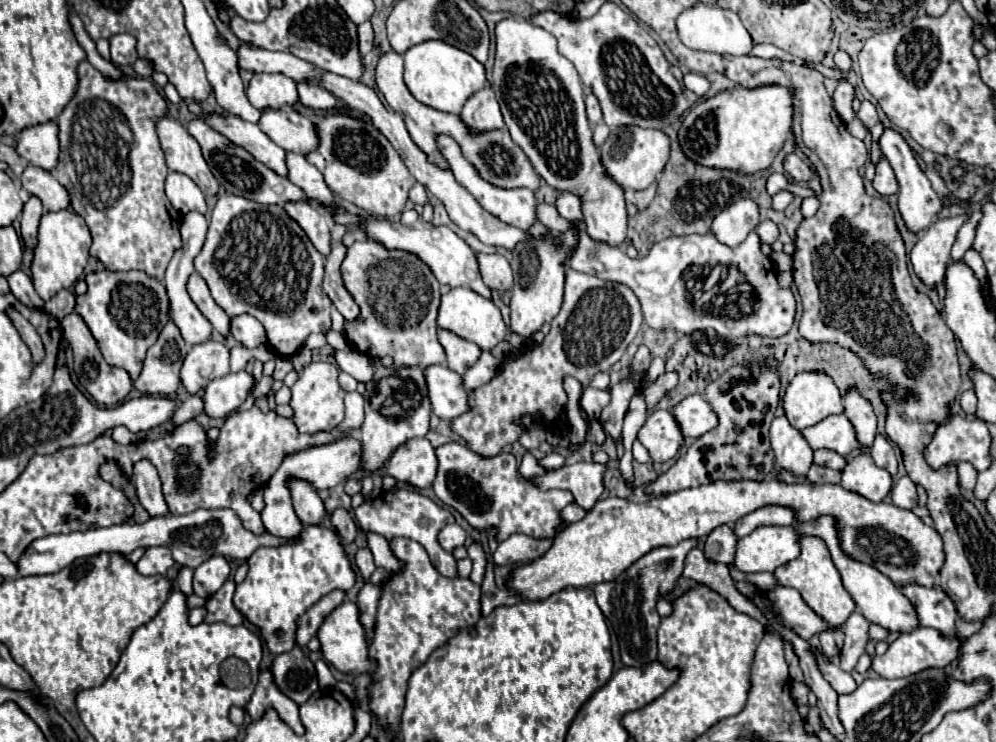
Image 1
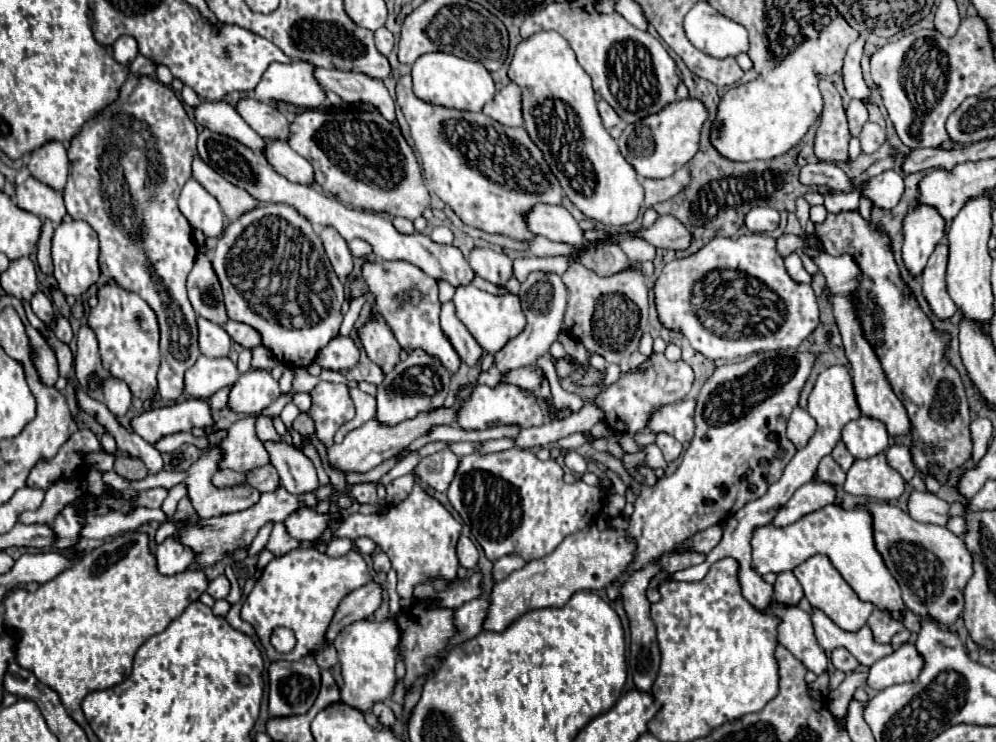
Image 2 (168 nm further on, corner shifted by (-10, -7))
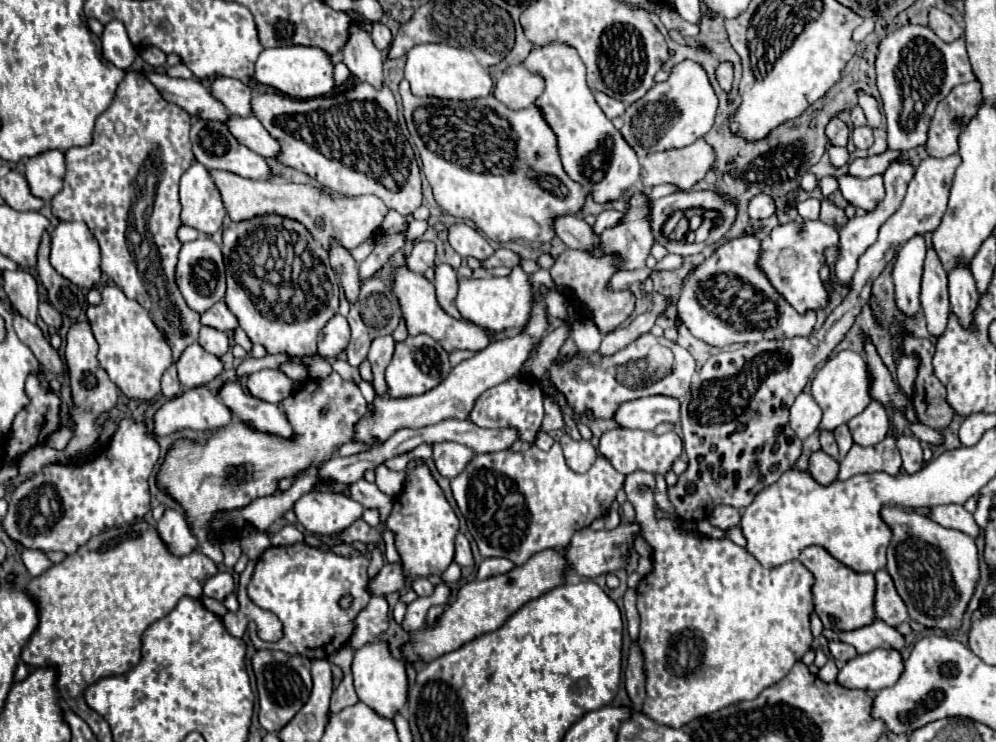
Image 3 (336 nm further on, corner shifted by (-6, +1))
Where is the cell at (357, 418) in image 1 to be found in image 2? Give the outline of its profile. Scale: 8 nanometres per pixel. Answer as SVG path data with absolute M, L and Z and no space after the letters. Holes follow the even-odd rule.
M349 389L349 395L351 395L351 399L355 403L355 417L349 423L341 425L341 429L335 435L335 443L341 443L349 431L361 427L365 421L375 417L375 397L359 391L359 389Z

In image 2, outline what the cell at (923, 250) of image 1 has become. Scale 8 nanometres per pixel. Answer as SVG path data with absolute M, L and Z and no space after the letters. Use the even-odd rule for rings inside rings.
M937 245L929 257L927 267L923 269L921 283L923 283L923 295L931 311L939 319L951 319L957 313L957 307L947 293L945 269L947 269L947 245Z

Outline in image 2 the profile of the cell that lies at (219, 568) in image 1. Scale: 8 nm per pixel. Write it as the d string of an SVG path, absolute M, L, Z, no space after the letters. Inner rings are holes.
M219 575L215 581L211 581L209 589L207 589L207 593L213 599L225 599L229 595L229 591L231 591L231 583L229 583L229 579L225 575Z

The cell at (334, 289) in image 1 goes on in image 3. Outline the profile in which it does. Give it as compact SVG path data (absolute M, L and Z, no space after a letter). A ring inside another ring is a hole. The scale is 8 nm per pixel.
M391 335L377 337L371 343L367 359L373 367L373 387L377 395L385 395L385 369L393 357L393 349L395 349L395 341Z

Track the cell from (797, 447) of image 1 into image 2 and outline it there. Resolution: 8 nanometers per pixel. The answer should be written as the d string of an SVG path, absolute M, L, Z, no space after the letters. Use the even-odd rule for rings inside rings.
M795 407L793 413L791 413L791 419L787 423L787 437L789 441L797 447L797 449L803 449L809 439L813 437L817 429L817 423L815 419L807 413L807 409L801 409L801 407Z

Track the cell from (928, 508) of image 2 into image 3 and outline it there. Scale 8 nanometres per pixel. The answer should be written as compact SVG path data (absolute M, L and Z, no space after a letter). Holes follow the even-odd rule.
M935 505L929 509L931 511L931 519L943 527L951 527L951 529L959 529L971 537L979 535L979 527L973 521L973 515L967 513L963 509L963 505Z

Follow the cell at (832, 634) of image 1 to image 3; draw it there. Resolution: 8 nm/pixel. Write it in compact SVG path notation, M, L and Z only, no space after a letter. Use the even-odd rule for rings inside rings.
M829 641L829 651L837 663L847 663L857 657L857 651L851 645L841 643L841 641Z

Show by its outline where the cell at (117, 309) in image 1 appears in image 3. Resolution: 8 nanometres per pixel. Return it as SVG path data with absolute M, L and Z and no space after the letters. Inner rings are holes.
M105 285L101 289L101 303L89 305L87 321L99 343L99 363L109 373L113 383L129 399L155 399L159 395L161 375L171 363L171 349L165 337L151 321L149 313L133 299L129 299L117 285Z

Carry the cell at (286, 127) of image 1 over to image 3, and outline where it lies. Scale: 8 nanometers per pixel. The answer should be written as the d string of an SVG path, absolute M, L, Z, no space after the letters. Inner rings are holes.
M217 77L211 83L211 93L227 107L235 117L253 117L251 99L253 93L247 83L231 77Z

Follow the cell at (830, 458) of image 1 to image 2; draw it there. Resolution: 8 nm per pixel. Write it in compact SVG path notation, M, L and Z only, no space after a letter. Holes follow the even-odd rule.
M839 441L837 445L835 445L835 449L833 449L833 459L847 471L851 465L853 465L853 461L855 461L855 457L847 451L847 447L845 447L845 443L843 441Z

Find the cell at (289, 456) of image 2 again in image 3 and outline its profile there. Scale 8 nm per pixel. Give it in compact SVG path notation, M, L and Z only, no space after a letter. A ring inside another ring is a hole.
M227 381L219 391L221 401L231 409L231 413L251 429L259 433L277 435L283 439L293 439L293 429L287 417L279 411L277 405L253 399L249 393L243 391L241 385L235 381Z

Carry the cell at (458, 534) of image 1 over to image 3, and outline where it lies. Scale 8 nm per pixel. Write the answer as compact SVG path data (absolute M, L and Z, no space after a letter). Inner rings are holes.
M457 533L457 537L455 537L455 563L459 563L461 567L473 565L471 547L469 547L469 541L463 533Z

